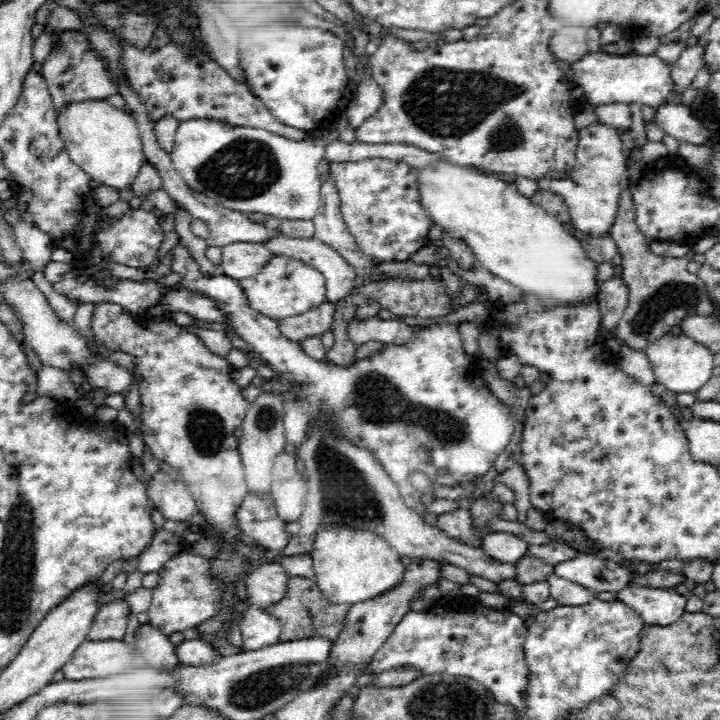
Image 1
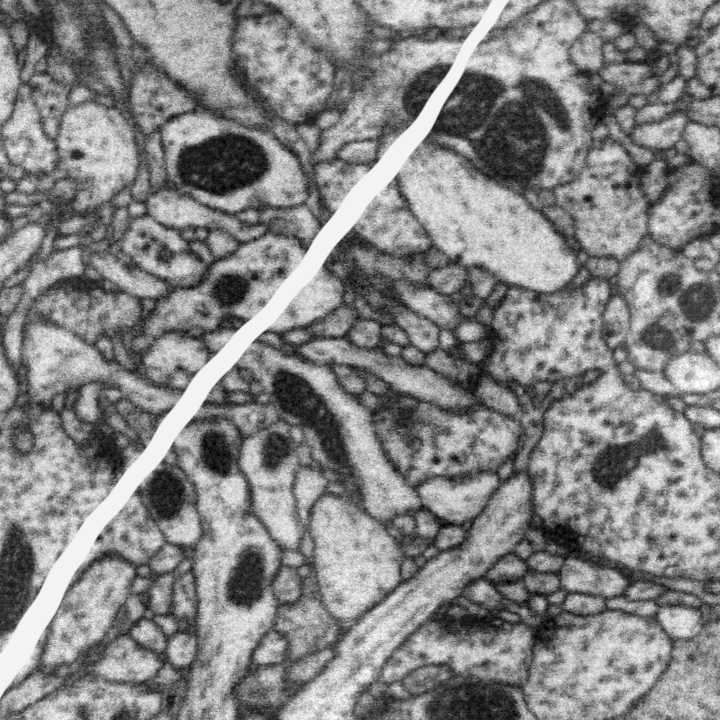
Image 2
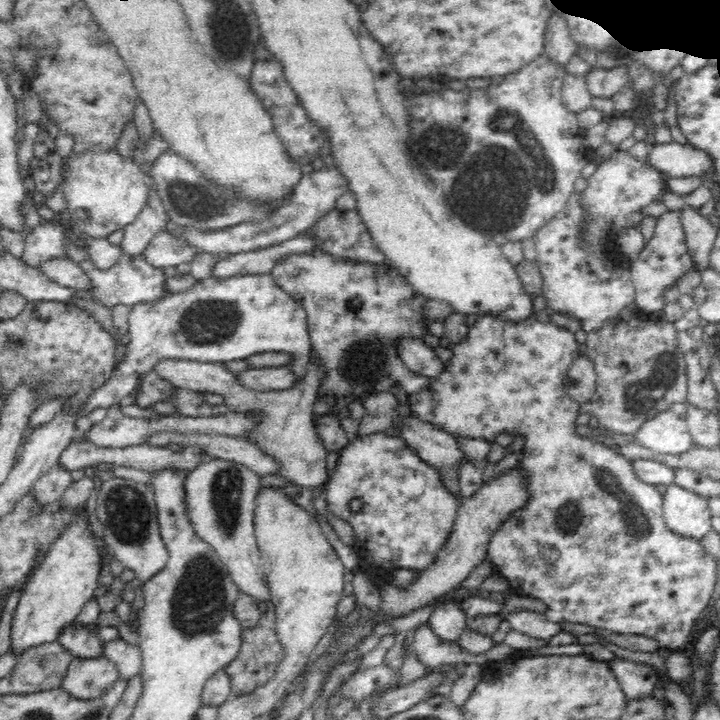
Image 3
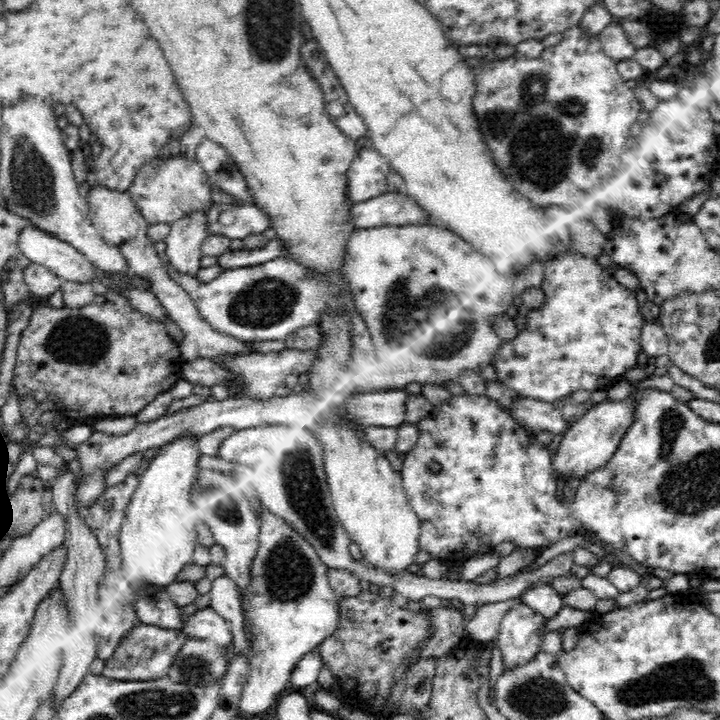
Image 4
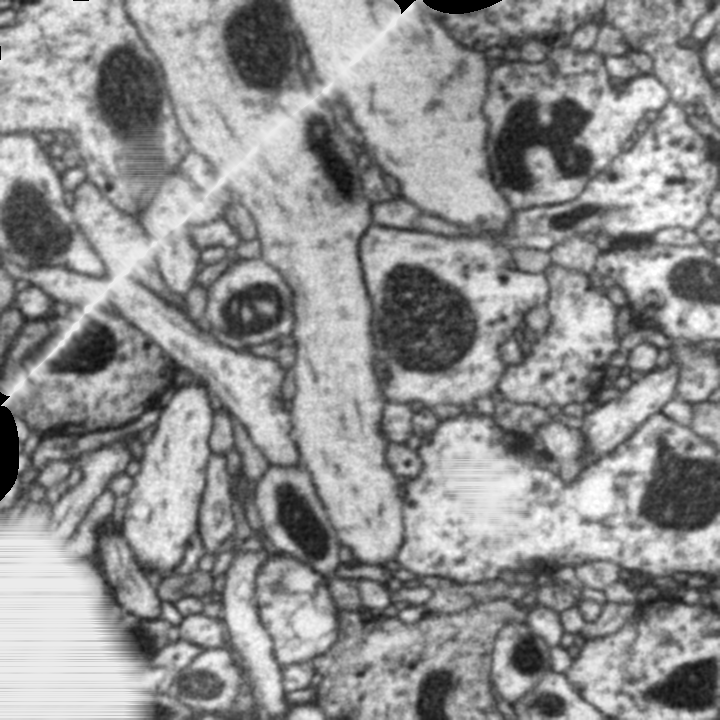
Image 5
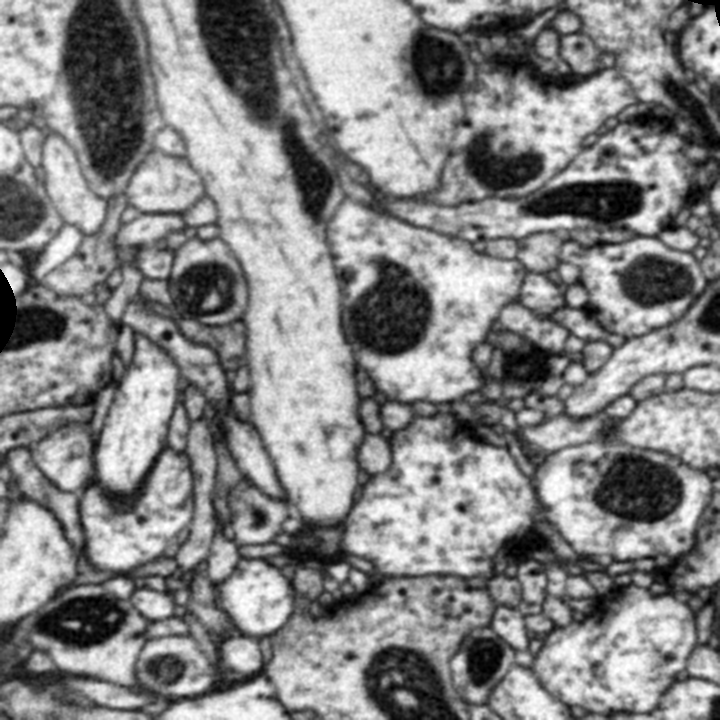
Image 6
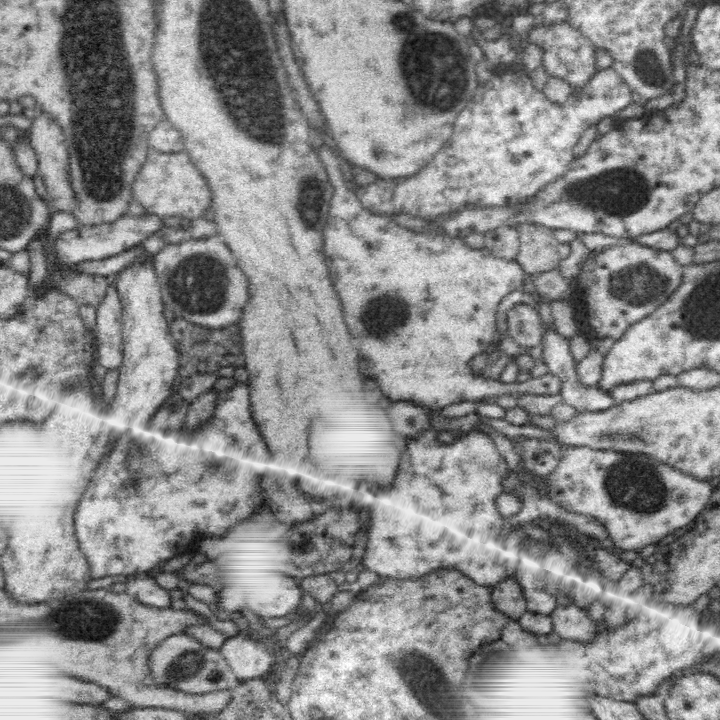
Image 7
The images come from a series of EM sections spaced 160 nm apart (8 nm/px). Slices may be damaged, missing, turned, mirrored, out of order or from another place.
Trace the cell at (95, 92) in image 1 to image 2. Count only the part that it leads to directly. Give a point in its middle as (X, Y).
(52, 99)

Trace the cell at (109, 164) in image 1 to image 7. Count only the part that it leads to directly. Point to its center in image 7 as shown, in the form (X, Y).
(170, 185)

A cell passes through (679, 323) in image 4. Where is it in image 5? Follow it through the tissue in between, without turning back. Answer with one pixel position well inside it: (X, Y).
(700, 375)

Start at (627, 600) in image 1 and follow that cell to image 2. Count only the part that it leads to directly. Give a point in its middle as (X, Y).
(681, 623)

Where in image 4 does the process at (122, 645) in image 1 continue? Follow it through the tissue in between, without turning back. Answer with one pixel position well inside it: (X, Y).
(200, 664)

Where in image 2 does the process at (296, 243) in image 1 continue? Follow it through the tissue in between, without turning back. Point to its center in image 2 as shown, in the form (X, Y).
(173, 209)

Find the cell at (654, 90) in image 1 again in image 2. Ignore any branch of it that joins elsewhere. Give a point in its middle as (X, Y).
(634, 78)

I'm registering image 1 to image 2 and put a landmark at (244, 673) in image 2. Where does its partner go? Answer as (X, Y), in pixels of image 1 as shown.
(238, 669)

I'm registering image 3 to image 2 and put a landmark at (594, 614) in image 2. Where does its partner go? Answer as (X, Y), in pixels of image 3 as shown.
(538, 656)

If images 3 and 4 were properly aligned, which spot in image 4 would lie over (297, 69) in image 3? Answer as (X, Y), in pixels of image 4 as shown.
(339, 45)

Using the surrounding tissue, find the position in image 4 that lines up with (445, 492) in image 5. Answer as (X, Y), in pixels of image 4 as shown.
(450, 482)

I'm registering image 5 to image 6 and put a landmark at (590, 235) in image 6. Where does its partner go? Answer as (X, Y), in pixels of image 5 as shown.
(627, 244)

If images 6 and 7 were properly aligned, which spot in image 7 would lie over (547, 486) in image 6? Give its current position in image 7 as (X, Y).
(542, 484)

